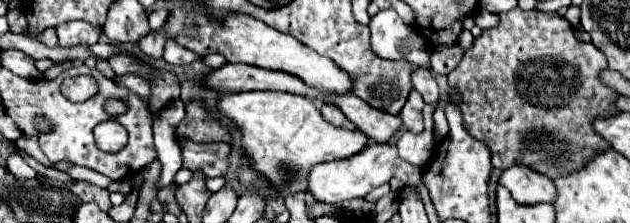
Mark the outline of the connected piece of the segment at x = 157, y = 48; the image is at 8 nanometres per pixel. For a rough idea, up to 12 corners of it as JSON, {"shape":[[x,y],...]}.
{"shape":[[149,33],[139,41],[145,55],[161,59],[167,35]]}

